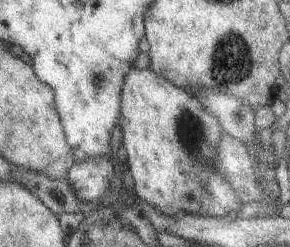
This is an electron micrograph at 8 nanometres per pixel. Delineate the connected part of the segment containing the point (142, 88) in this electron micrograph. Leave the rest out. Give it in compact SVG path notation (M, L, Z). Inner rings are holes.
M133 68L125 74L123 86L121 86L121 108L117 116L117 124L121 128L121 146L127 154L127 168L135 184L135 198L145 200L153 206L157 206L167 216L173 216L177 212L189 212L197 216L215 216L215 218L233 218L229 212L237 212L241 202L231 192L227 182L209 172L209 162L215 154L217 140L223 132L223 128L217 124L217 120L205 112L205 108L197 102L195 96L191 96L187 90L171 84L163 76L151 72L149 68Z

